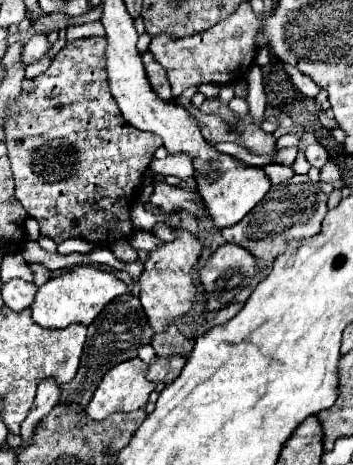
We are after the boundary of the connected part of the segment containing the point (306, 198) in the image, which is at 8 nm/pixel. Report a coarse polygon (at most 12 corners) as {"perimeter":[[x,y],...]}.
{"perimeter":[[308,176],[274,184],[222,228],[270,264],[290,240],[320,232],[328,196]]}

